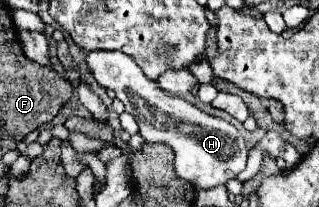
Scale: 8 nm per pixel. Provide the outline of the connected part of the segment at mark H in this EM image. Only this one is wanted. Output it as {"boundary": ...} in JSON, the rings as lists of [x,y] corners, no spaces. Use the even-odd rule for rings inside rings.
{"boundary":[[[89,51],[87,65],[95,81],[105,89],[113,89],[117,99],[125,105],[125,111],[137,119],[139,133],[145,141],[165,143],[175,151],[175,171],[195,189],[227,185],[231,177],[237,177],[245,169],[247,147],[237,127],[225,119],[203,113],[181,97],[167,95],[155,85],[155,81],[145,77],[129,55],[121,51]]]}

